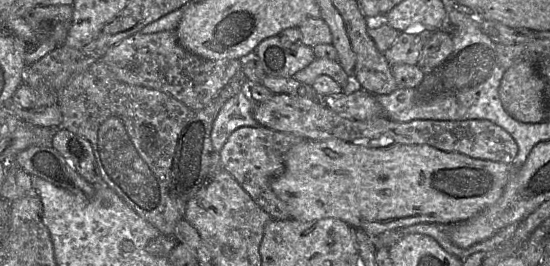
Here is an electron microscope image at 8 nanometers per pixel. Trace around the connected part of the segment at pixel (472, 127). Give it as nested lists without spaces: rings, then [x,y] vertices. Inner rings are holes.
[[[284,93],[273,94],[266,101],[254,102],[252,117],[260,125],[308,140],[336,138],[347,142],[367,144],[370,147],[426,144],[445,152],[457,152],[472,158],[509,165],[513,163],[518,153],[517,143],[506,130],[483,119],[460,121],[416,119],[409,122],[398,122],[382,115],[358,121],[332,111],[320,100],[294,97]]]

